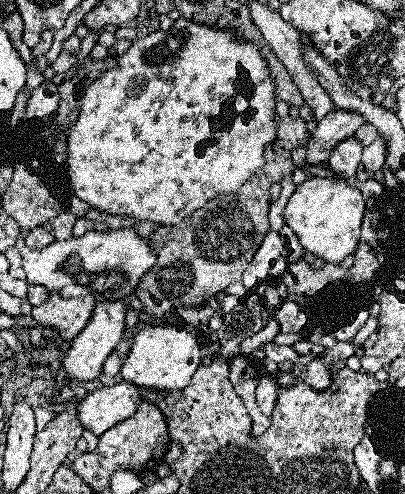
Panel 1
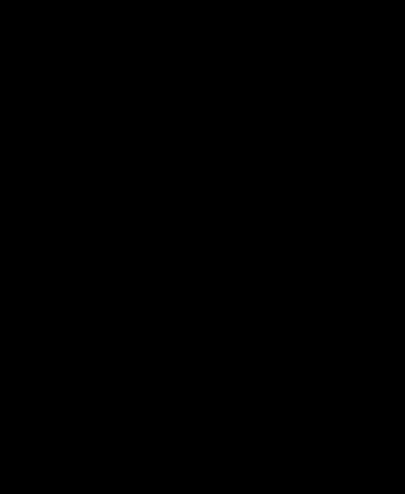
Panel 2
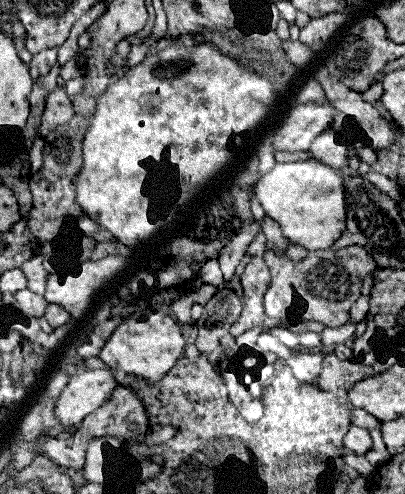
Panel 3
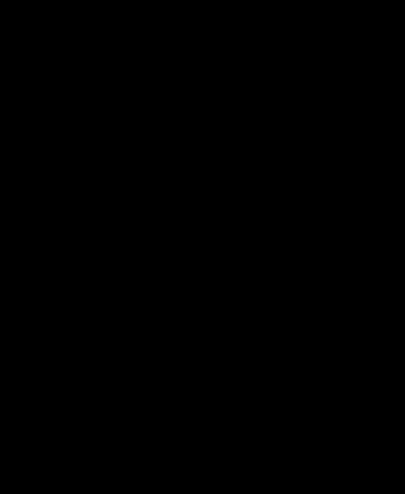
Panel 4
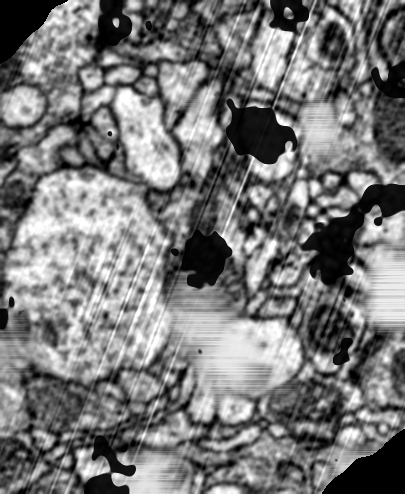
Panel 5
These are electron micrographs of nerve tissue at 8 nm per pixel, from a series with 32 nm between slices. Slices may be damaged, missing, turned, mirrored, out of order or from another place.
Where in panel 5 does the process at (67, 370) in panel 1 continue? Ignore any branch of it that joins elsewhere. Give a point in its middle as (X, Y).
(199, 132)

